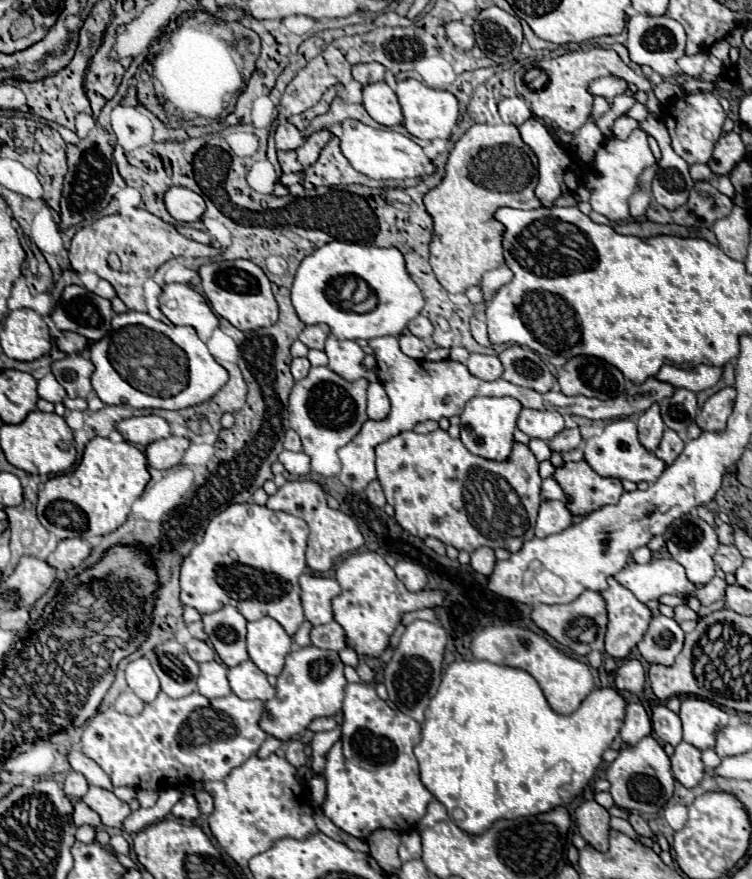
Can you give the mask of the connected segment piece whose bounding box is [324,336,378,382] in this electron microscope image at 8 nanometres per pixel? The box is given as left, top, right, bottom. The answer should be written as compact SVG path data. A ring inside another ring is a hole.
M328 336L326 340L326 356L330 360L330 370L346 378L348 382L354 382L358 378L366 378L370 382L376 382L376 372L366 370L362 360L364 352L354 340L336 340L334 336Z

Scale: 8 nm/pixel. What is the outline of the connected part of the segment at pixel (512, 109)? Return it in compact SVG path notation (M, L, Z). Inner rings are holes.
M518 96L504 98L498 104L498 114L500 114L500 118L502 118L504 124L514 124L514 126L520 126L524 120L528 120L532 116L532 112L524 104L524 100L518 98Z

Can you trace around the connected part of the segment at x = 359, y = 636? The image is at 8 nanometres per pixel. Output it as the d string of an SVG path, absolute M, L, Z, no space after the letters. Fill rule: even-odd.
M360 552L348 556L336 568L336 580L342 586L342 594L334 598L332 604L334 620L346 630L348 646L356 648L360 656L360 664L356 668L358 676L366 684L376 684L376 672L364 666L364 654L380 656L386 650L390 636L396 630L404 612L434 608L444 602L444 594L432 590L422 590L420 594L412 594L410 590L404 590L404 584L396 578L394 570L386 564L386 560L378 552Z

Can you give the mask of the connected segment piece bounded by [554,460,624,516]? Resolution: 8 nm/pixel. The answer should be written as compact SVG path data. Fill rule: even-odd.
M568 462L560 470L556 470L554 478L562 486L564 494L570 498L568 508L572 514L588 514L598 510L600 506L618 500L624 492L622 482L616 478L600 478L588 462ZM610 500L610 502L608 502Z

